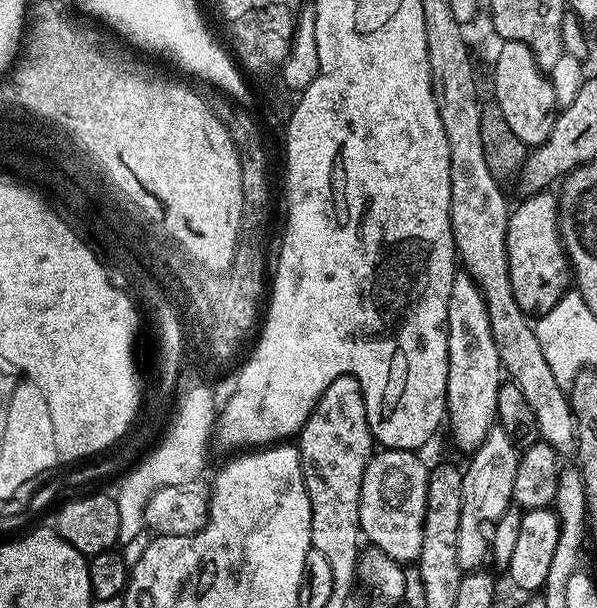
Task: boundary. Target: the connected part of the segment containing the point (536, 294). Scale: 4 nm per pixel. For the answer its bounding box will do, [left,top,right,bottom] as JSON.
[507,190,573,316]

